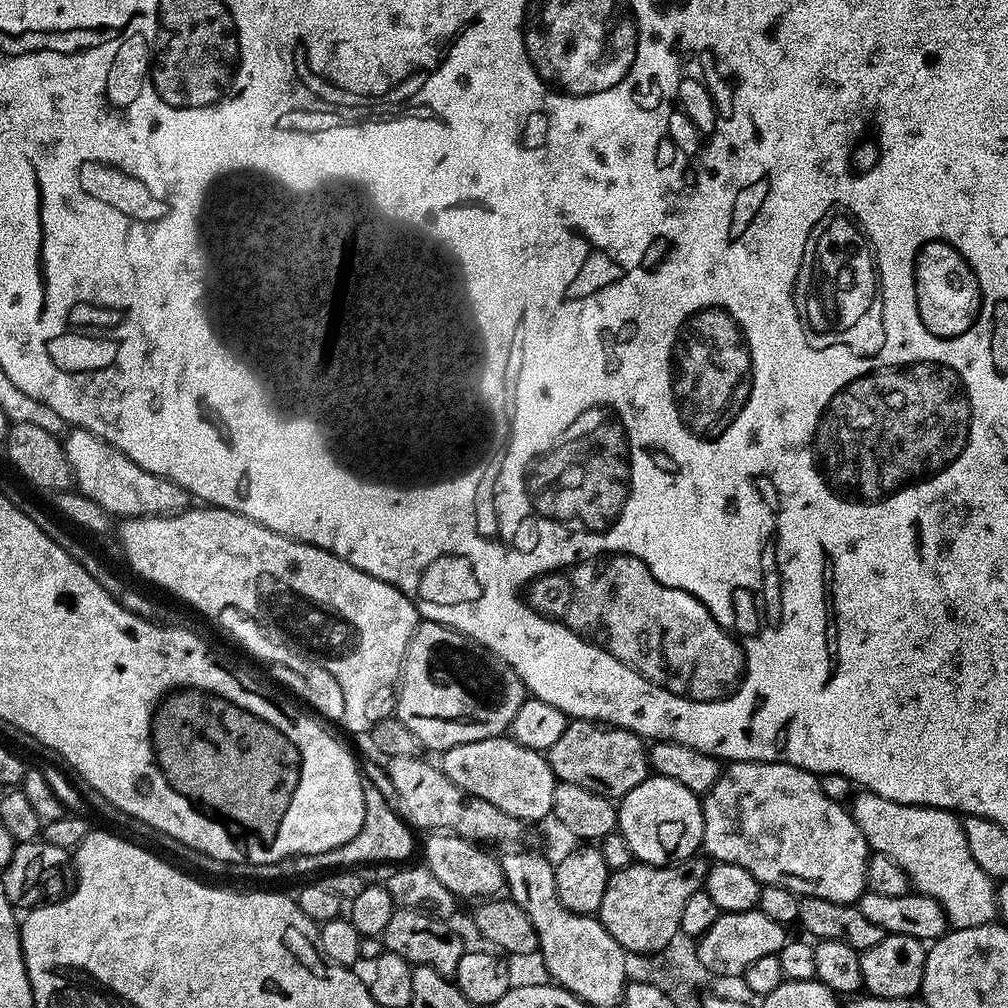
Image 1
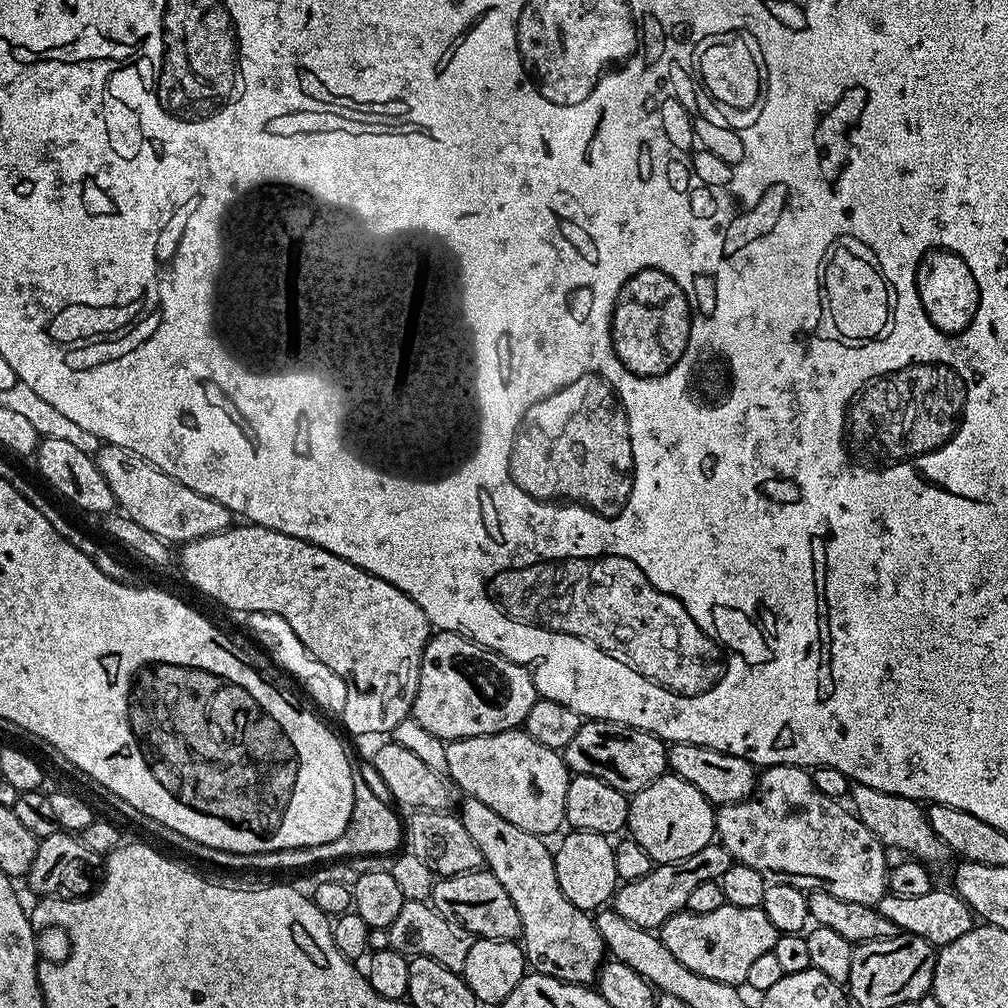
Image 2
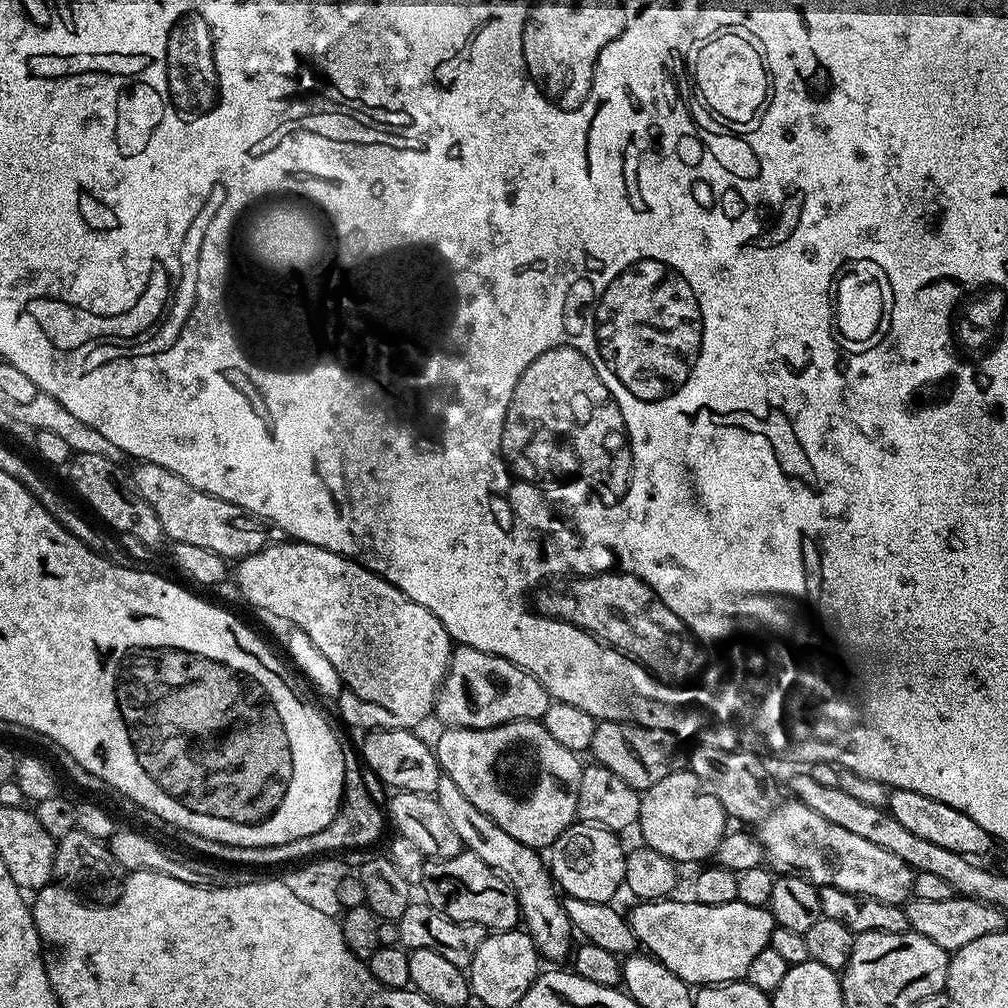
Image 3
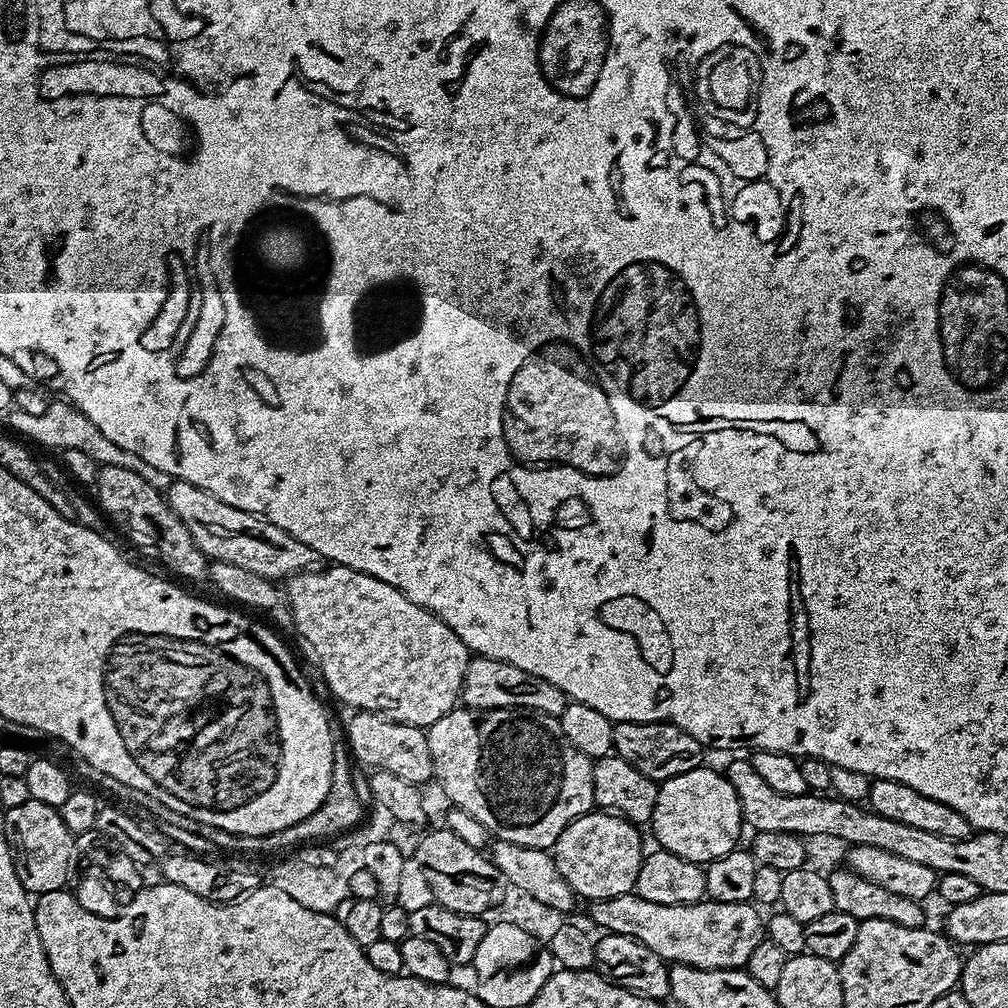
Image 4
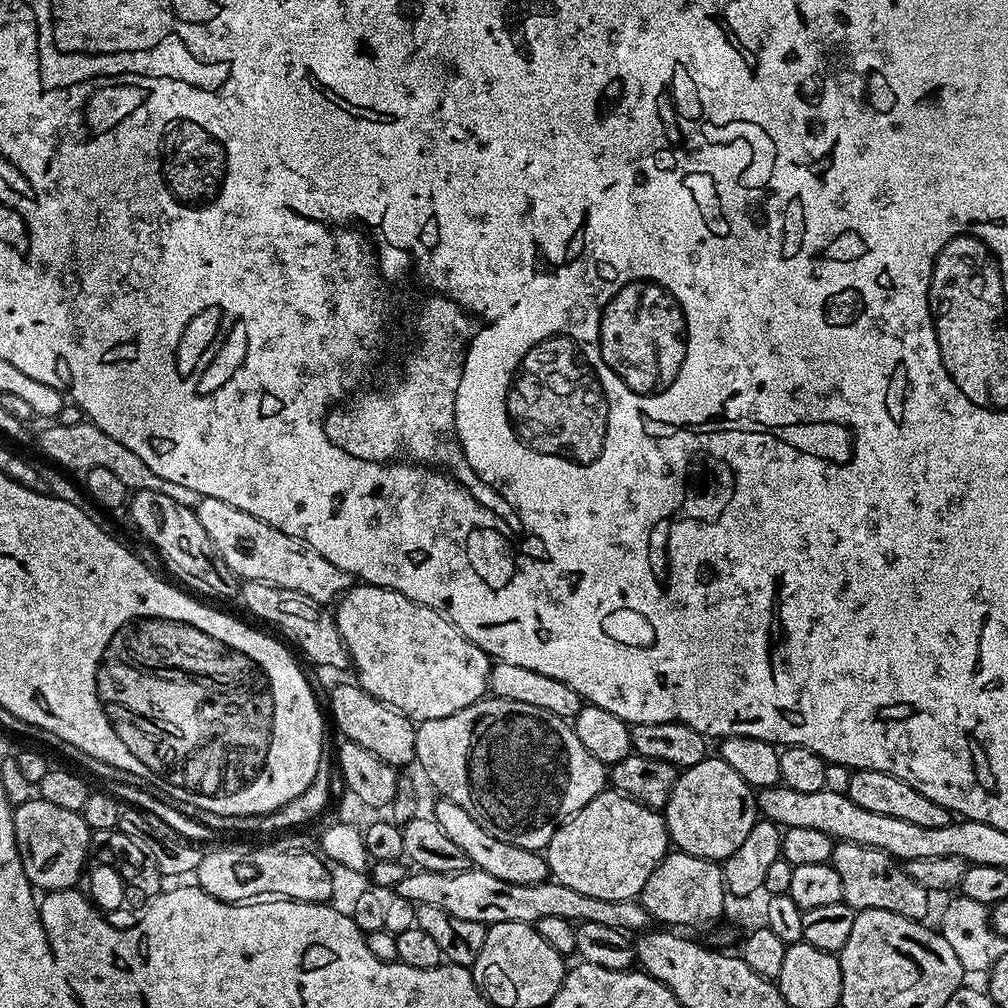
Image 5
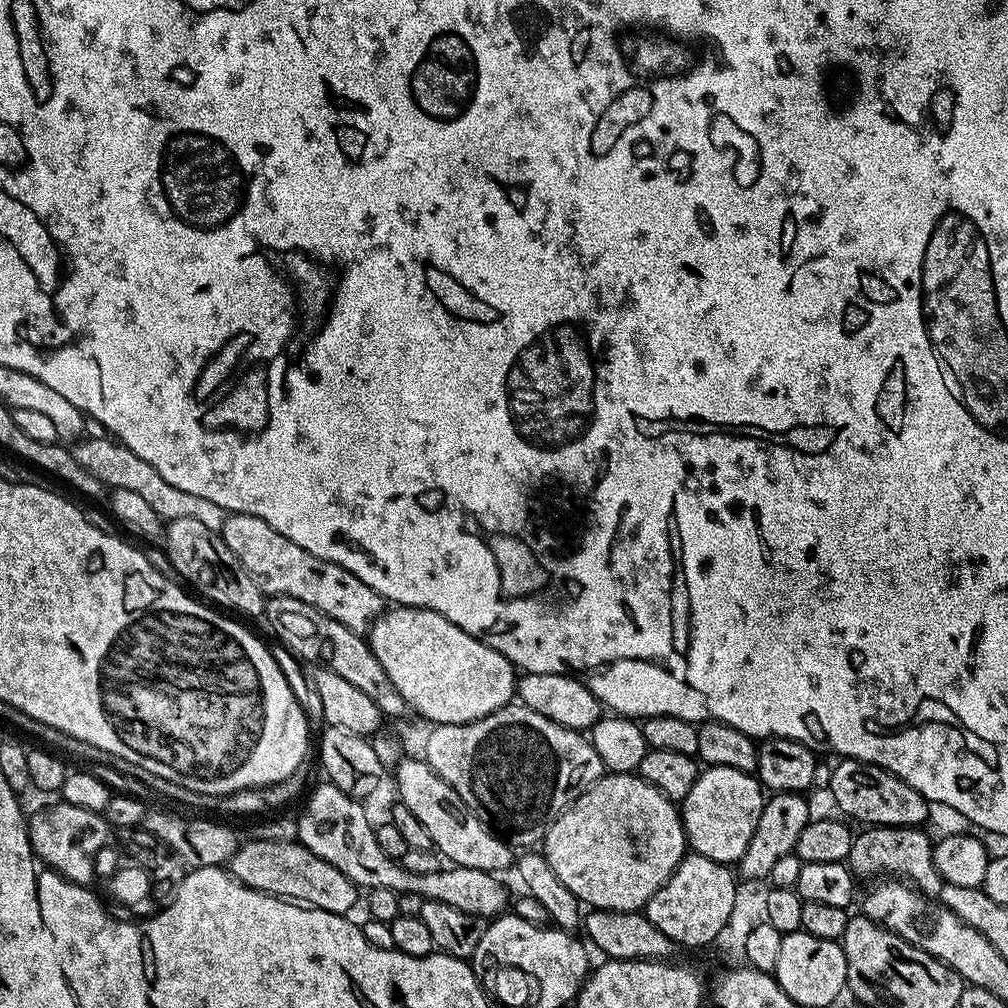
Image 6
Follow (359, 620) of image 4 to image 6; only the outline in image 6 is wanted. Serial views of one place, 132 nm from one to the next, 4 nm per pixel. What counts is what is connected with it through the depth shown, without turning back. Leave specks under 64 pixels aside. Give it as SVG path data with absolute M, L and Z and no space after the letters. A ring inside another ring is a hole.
M389 607L376 617L366 639L374 650L374 658L382 662L382 670L386 670L390 682L394 682L394 690L402 694L413 713L416 711L418 715L432 720L433 725L469 724L505 708L513 703L516 696L518 672L513 664L501 652L466 634L466 630L454 626L454 622L437 612L425 608Z

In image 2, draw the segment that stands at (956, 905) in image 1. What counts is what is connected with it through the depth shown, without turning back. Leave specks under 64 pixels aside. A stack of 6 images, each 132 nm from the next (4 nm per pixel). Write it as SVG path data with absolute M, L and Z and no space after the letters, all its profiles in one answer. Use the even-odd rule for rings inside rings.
M857 783L851 785L851 800L851 807L857 818L880 839L885 849L897 848L904 852L900 854L907 854L921 862L933 862L932 860L940 860L946 856L944 844L930 826L927 811L917 801L902 798L898 794L886 794L882 790L874 790L874 786Z

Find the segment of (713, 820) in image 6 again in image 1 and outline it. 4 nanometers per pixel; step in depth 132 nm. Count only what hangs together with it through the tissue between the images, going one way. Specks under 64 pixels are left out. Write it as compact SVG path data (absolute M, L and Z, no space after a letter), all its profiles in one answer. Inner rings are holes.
M652 774L619 801L618 830L626 838L633 857L639 863L675 866L681 860L693 859L701 851L704 843L704 810L697 793L686 790L686 786L674 782L674 778Z

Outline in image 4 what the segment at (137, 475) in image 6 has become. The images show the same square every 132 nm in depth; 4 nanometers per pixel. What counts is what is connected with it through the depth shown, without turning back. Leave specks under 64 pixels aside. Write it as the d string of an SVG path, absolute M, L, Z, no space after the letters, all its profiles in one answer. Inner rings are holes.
M49 403L48 409L42 414L30 414L19 410L9 411L6 419L8 419L9 426L13 428L11 431L21 432L21 434L16 434L21 437L29 436L29 438L24 438L29 441L37 440L38 443L45 444L48 448L82 450L82 454L90 454L90 458L94 458L97 465L109 464L110 466L122 466L125 470L134 470L134 474L146 478L146 482L150 482L150 486L155 488L166 490L172 485L173 479L170 474L158 470L158 466L150 466L150 462L142 462L138 454L130 454L130 450L122 450L122 446L118 446L118 442L110 442L110 438L106 438L106 434L102 434L102 430L98 430L98 426L94 426L94 422L86 418L86 414L82 414L72 404L60 403Z

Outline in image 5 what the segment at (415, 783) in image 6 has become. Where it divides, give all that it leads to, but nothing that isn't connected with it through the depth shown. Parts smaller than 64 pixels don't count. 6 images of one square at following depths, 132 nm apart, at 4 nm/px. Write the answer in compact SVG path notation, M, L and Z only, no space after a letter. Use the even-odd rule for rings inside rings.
M440 798L436 801L435 820L442 830L446 830L454 841L454 846L466 854L469 865L481 868L486 874L494 874L494 878L502 878L502 882L514 882L515 884L542 884L549 879L547 859L539 851L531 852L522 846L510 846L510 842L502 842L502 838L494 838L462 806L454 802Z

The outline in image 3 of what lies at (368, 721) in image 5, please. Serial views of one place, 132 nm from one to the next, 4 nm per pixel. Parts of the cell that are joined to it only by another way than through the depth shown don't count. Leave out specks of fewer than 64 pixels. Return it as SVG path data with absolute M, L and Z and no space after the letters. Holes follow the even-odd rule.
M378 728L365 735L368 737L358 744L358 751L367 771L371 775L373 772L382 783L389 784L389 789L430 796L439 793L440 763L436 761L433 745L416 735L420 734L406 728Z

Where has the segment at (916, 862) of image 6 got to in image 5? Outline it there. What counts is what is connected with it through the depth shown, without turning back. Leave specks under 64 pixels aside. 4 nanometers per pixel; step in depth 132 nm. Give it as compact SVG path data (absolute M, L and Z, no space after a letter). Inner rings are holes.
M845 840L833 843L832 868L838 870L838 878L842 881L842 900L857 912L862 910L890 910L890 914L902 914L902 918L923 921L924 915L932 908L933 897L910 874L906 874L904 864L895 860L886 850L878 850L874 846L862 846L858 842L846 842Z

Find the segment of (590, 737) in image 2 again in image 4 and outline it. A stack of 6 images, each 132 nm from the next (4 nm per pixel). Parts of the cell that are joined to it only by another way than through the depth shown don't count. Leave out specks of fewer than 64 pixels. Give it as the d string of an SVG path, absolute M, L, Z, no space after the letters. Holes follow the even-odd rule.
M621 720L613 723L614 742L612 747L615 755L626 758L634 770L642 770L646 778L663 782L678 774L686 774L690 770L701 767L705 763L705 745L700 744L693 736L686 734L676 724L643 724L642 722L626 722Z

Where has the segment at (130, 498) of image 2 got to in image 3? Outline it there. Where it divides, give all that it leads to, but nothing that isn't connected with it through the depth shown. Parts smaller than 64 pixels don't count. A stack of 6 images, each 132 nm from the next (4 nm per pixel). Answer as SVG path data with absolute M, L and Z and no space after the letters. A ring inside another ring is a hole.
M140 462L135 467L132 476L130 475L130 483L140 493L146 506L150 506L150 510L154 510L160 523L160 531L169 541L178 544L191 542L194 546L214 550L214 554L223 556L229 562L236 562L254 554L269 543L269 529L266 527L265 521L234 506L234 502L214 498L210 494L190 486L190 482L186 482L186 478L178 478L178 474L166 470L166 466L154 466Z

